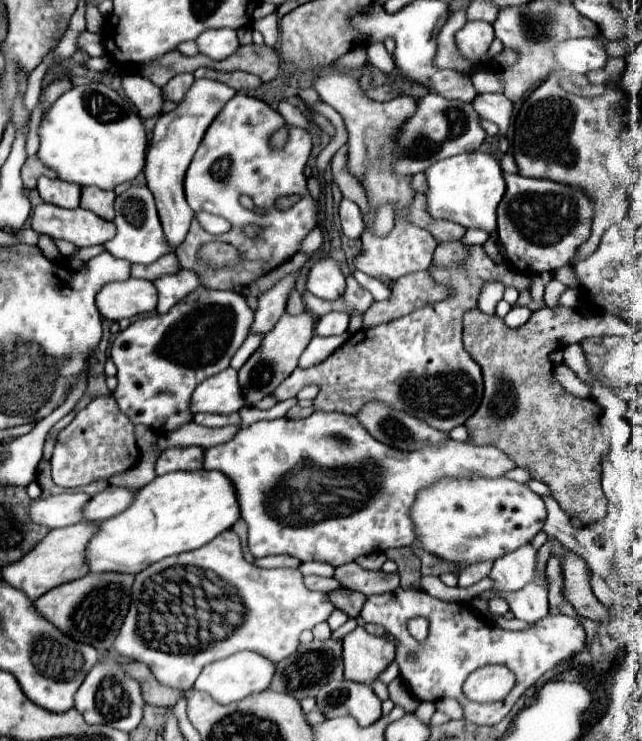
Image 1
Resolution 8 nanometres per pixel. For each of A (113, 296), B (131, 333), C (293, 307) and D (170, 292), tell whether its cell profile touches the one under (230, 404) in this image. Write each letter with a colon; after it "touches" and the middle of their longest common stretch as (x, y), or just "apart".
A: apart
B: touches (200, 383)
C: apart
D: apart

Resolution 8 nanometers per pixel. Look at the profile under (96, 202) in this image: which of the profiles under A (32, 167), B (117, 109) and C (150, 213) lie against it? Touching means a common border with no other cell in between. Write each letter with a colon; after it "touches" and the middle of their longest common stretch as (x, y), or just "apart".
A: apart
B: touches (97, 187)
C: touches (113, 208)

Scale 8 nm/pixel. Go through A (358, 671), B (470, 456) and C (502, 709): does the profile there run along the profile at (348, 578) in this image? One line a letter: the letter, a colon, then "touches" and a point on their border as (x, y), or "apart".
A: apart
B: touches (345, 564)
C: touches (383, 593)

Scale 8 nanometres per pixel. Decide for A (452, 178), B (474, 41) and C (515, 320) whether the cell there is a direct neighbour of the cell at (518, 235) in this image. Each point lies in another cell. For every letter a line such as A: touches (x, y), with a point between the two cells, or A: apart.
A: touches (500, 201)
B: apart
C: apart

